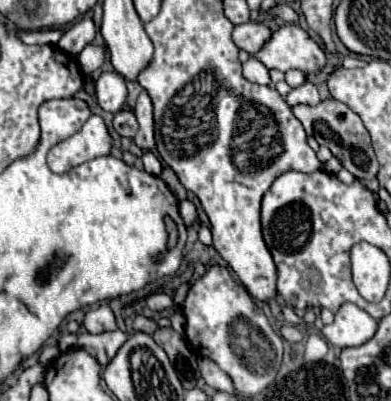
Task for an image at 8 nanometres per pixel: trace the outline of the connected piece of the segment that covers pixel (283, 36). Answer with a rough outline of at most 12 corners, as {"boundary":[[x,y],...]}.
{"boundary":[[284,24],[252,54],[268,70],[318,72],[326,52]]}

